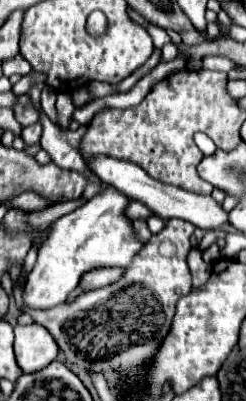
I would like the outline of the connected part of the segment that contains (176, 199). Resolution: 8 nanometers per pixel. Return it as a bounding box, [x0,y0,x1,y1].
[91,156,227,230]

